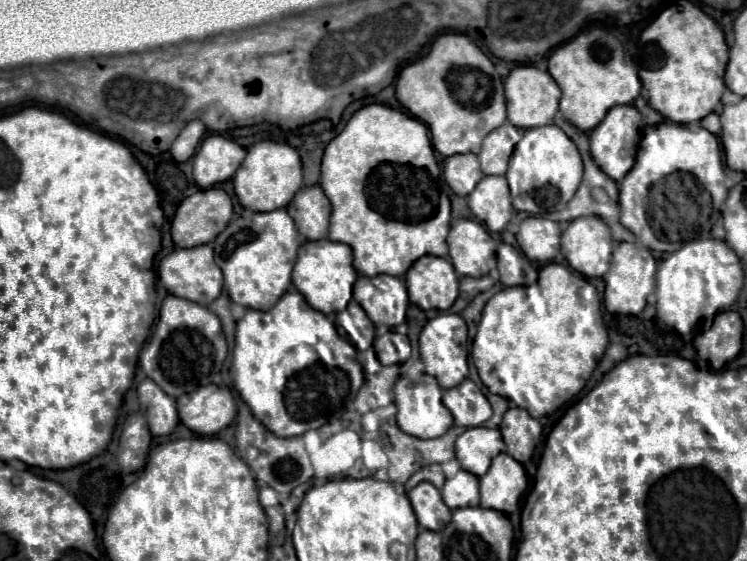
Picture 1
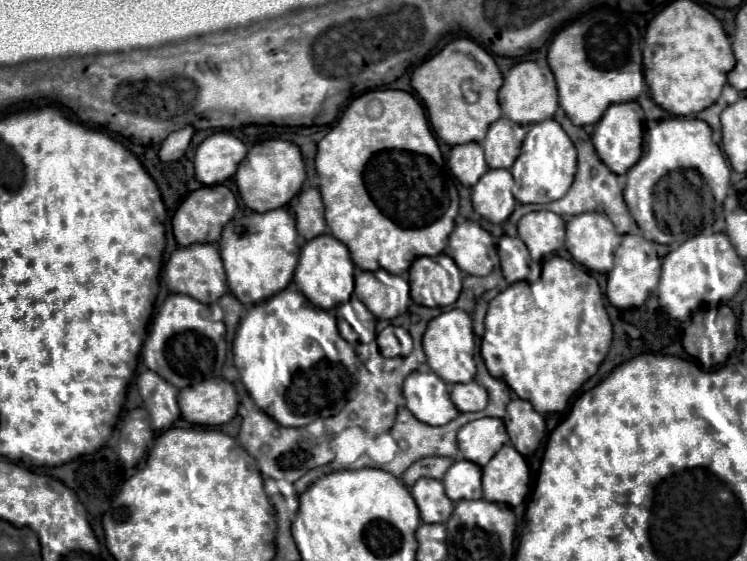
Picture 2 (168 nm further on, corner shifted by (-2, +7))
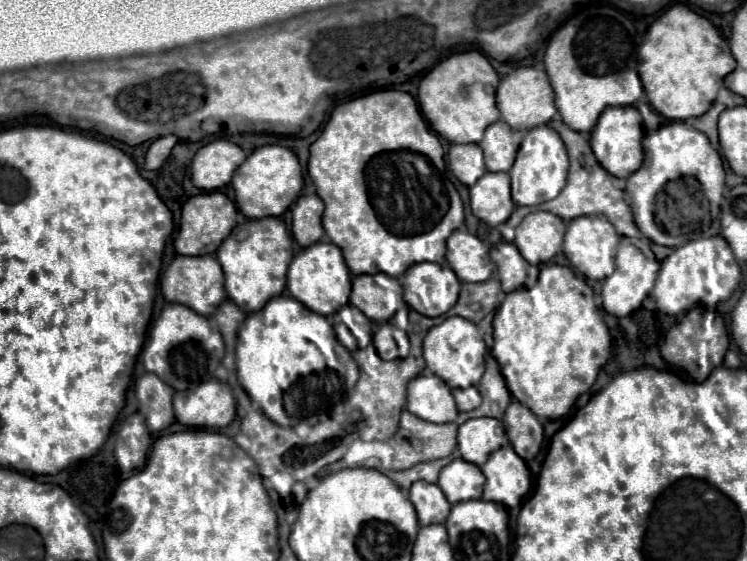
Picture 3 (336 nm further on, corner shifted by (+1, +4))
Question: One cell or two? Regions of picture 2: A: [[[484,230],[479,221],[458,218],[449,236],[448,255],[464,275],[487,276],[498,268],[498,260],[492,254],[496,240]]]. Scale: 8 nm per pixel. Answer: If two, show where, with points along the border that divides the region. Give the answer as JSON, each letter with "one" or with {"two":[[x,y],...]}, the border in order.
{"A":"one"}

